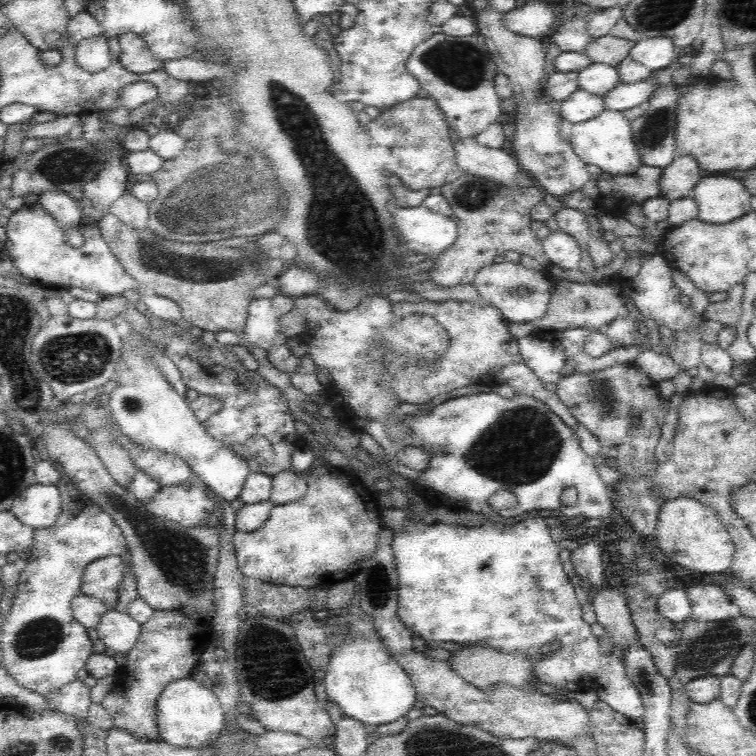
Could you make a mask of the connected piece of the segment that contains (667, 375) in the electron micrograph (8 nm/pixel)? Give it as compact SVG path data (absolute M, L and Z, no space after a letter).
M651 348L642 349L631 364L656 383L671 380L682 370L670 356L662 356L659 350L653 351Z

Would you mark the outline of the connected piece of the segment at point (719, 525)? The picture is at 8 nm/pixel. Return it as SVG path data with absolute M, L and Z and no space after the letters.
M688 496L669 498L662 503L654 540L658 548L680 566L698 570L702 574L718 574L728 570L735 549L718 513L702 504L702 501Z

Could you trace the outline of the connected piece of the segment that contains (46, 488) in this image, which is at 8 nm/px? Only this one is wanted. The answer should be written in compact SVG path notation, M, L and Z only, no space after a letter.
M34 483L16 496L10 509L27 527L49 527L63 511L59 488L55 484Z

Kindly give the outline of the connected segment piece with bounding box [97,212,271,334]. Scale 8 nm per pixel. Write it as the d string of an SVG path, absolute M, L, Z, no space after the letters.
M108 212L97 218L100 234L104 237L114 256L122 263L126 274L134 277L142 292L163 296L174 300L182 309L182 317L194 327L202 330L211 330L218 334L221 331L240 332L246 324L249 304L255 299L254 292L261 284L271 281L264 262L260 266L258 260L262 260L262 254L252 254L244 248L236 246L222 246L222 244L190 244L190 242L178 242L152 232L146 228L134 228L124 224L114 214Z

